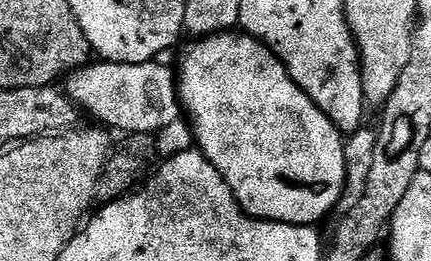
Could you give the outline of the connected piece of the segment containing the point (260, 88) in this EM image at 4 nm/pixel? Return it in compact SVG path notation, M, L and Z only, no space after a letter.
M230 31L228 33L212 33L210 37L203 37L192 42L193 46L185 53L179 69L179 96L187 114L187 120L193 127L196 148L204 153L206 159L223 175L227 187L233 192L233 197L241 206L243 212L251 217L258 217L261 221L278 221L288 225L316 226L334 208L345 193L345 142L343 134L331 123L331 119L319 106L310 99L300 87L291 79L285 70L285 64L280 61L263 42L257 41L244 31Z

